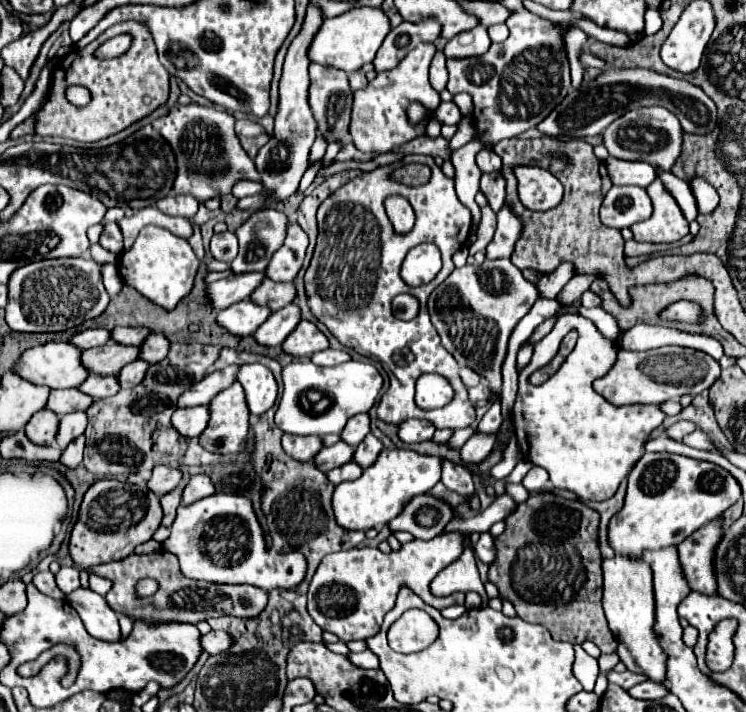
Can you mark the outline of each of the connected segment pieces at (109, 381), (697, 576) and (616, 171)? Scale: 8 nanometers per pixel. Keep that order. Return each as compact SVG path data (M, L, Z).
M91 374L81 386L79 390L93 396L95 400L99 398L107 398L107 396L113 396L119 392L119 382L117 382L117 376L97 376L97 374Z
M713 520L677 546L679 560L691 590L701 594L717 594L717 582L713 574L713 550L721 536L723 530L719 522Z
M607 158L607 172L613 184L635 184L647 188L655 180L655 168L647 162L627 162L617 158Z

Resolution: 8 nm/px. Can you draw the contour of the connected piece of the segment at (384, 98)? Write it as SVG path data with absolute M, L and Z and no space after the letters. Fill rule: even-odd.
M423 44L423 46L415 48L413 52L409 52L395 70L377 74L377 78L373 82L369 82L367 88L355 92L349 134L351 134L351 142L355 144L357 150L367 152L367 154L387 154L419 136L425 136L425 126L427 126L429 118L425 118L417 124L409 122L403 100L419 102L421 106L425 106L425 110L429 114L441 104L439 92L433 90L429 84L429 64L433 60L433 54L435 54L435 46Z

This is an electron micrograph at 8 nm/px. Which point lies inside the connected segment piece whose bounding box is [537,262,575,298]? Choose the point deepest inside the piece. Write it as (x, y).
(550, 285)

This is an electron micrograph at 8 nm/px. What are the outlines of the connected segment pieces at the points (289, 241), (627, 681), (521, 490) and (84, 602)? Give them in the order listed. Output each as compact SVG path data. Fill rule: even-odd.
M291 218L291 224L287 228L287 238L285 244L273 254L269 266L267 266L267 278L275 282L293 282L293 278L299 274L305 252L309 246L307 234L301 230L301 226Z
M611 670L611 672L607 674L607 678L609 678L609 682L621 686L623 690L629 690L631 686L635 686L635 684L639 684L639 682L643 682L643 680L647 680L645 674L633 674L633 672L629 672L629 670L625 670L623 674Z
M507 484L506 494L510 495L513 500L519 504L529 498L529 492L520 484Z
M77 588L67 596L67 602L79 612L87 632L99 640L107 642L119 642L121 640L121 630L119 630L119 620L117 612L109 608L103 596L89 588Z

